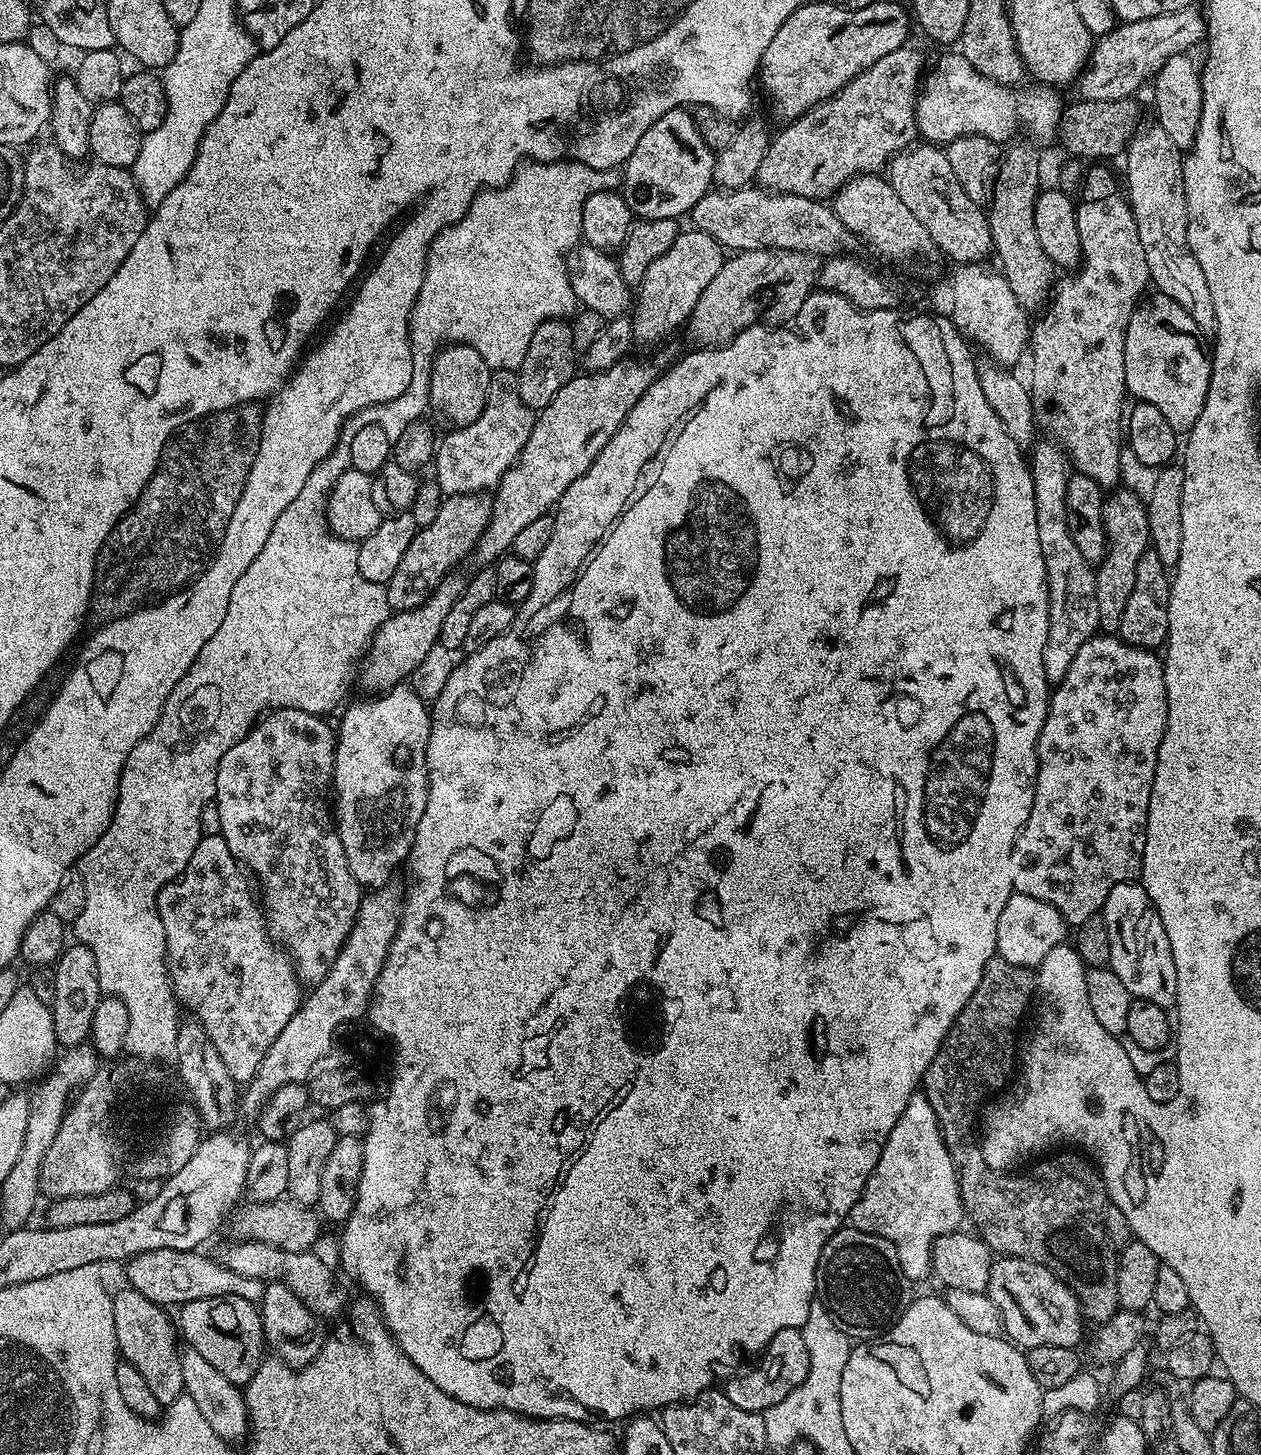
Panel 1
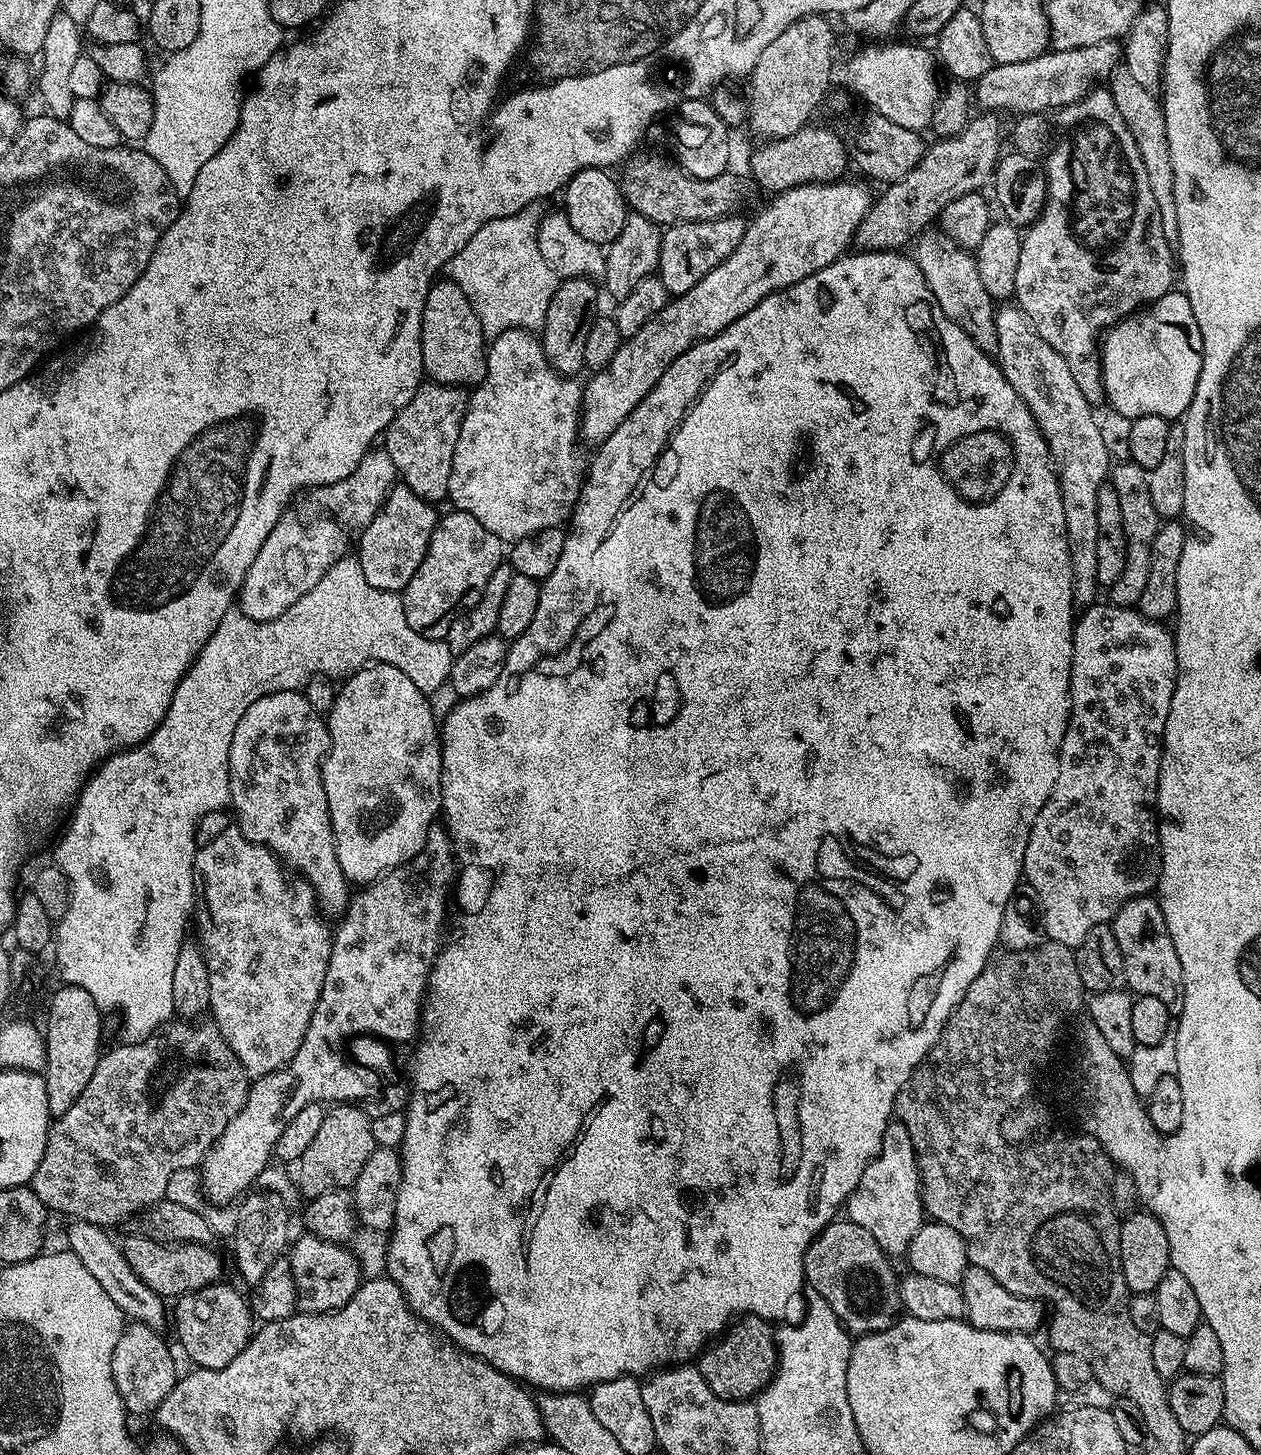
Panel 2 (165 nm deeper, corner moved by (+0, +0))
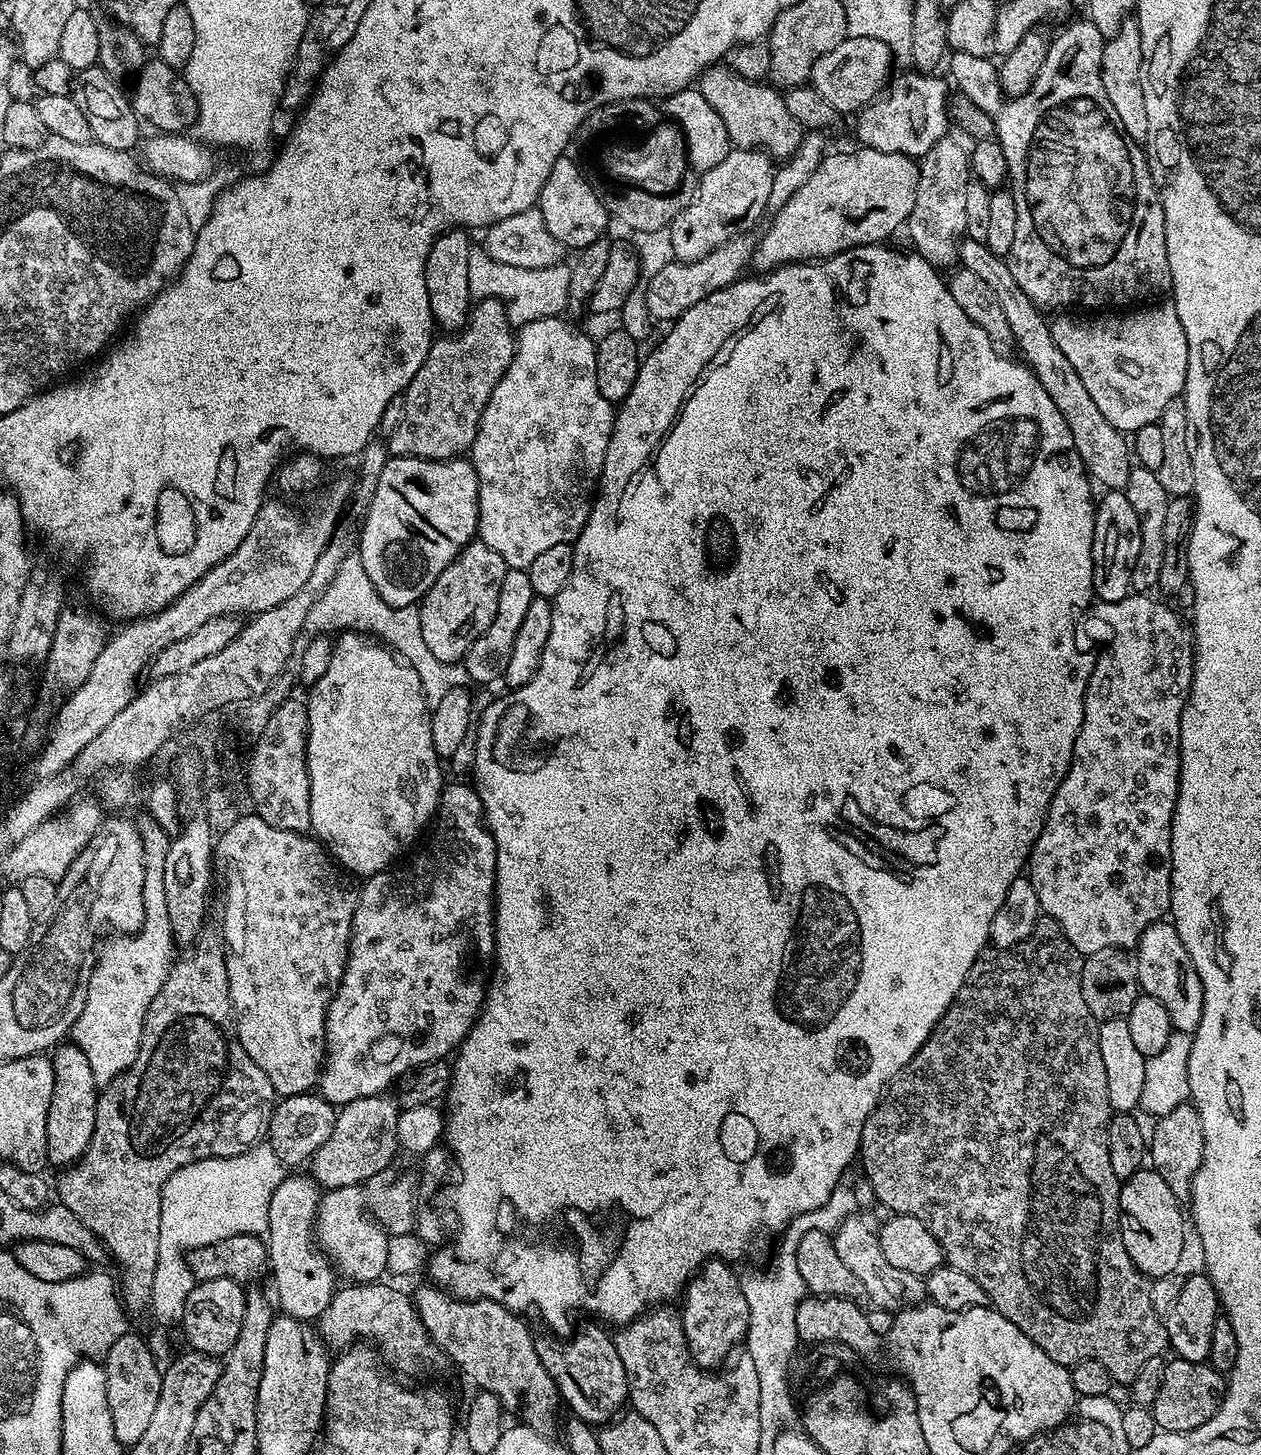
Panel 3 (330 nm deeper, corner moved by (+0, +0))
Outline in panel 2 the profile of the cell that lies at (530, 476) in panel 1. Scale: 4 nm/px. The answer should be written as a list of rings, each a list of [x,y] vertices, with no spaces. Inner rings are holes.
[[[841,178],[827,184],[803,184],[773,195],[769,199],[772,201],[753,220],[745,223],[742,242],[738,242],[736,249],[721,264],[714,266],[714,270],[710,270],[702,282],[690,286],[686,294],[671,297],[668,304],[662,306],[662,310],[658,310],[654,318],[642,326],[642,330],[638,330],[638,334],[623,341],[608,367],[588,376],[588,385],[585,383],[582,388],[579,435],[583,439],[585,436],[592,446],[603,444],[610,434],[614,434],[614,430],[618,430],[618,426],[622,426],[622,422],[626,422],[638,402],[642,402],[642,398],[654,390],[658,378],[662,378],[662,374],[666,374],[666,370],[670,370],[673,362],[682,358],[686,350],[693,348],[700,340],[708,340],[726,330],[726,326],[738,322],[742,314],[754,310],[754,306],[758,306],[758,302],[770,294],[802,282],[810,274],[830,266],[845,255],[853,243],[858,226],[867,218],[874,199],[873,193],[868,193],[867,183],[859,184],[856,180],[848,179]]]

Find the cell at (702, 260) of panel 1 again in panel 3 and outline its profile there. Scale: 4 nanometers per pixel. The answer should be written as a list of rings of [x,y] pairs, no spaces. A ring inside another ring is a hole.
[[[733,147],[714,166],[714,170],[706,170],[700,177],[700,189],[696,192],[696,197],[689,199],[683,210],[674,218],[671,227],[668,228],[670,239],[673,242],[673,254],[680,262],[690,260],[701,260],[706,258],[714,250],[722,247],[731,236],[737,235],[744,223],[752,224],[767,208],[772,204],[772,187],[776,177],[777,165],[767,152],[762,152],[758,148],[737,148]]]

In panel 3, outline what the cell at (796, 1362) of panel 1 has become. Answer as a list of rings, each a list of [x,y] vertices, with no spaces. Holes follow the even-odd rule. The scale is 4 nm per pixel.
[[[708,1260],[688,1281],[683,1300],[684,1337],[692,1361],[705,1370],[719,1369],[737,1351],[735,1348],[745,1343],[750,1326],[749,1307],[739,1285],[737,1269],[726,1260]]]

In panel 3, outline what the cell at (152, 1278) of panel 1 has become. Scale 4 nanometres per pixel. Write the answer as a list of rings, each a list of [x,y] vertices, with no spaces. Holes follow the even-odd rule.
[[[308,1174],[285,1175],[270,1198],[266,1243],[268,1268],[276,1283],[274,1300],[283,1315],[293,1316],[295,1320],[319,1321],[338,1291],[338,1273],[333,1261],[320,1247],[314,1231],[321,1199],[320,1185]]]

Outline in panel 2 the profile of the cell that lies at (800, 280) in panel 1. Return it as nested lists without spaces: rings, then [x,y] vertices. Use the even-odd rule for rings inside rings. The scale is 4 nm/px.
[[[984,110],[979,113],[981,116],[973,115],[967,126],[960,133],[952,137],[937,139],[929,143],[924,150],[924,157],[916,161],[914,170],[906,174],[906,178],[895,180],[892,184],[883,189],[881,196],[877,195],[872,201],[872,208],[868,216],[858,226],[854,237],[854,244],[857,249],[865,252],[886,252],[889,250],[903,249],[903,244],[911,245],[914,238],[919,237],[925,231],[928,223],[939,217],[944,207],[950,202],[962,198],[963,195],[971,192],[979,192],[991,181],[996,164],[1002,155],[1000,148],[1000,120],[995,111]]]

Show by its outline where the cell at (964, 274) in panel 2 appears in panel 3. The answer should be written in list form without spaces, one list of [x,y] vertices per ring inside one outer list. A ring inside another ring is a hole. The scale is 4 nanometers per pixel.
[[[944,136],[918,160],[918,198],[906,225],[906,232],[916,247],[915,255],[938,270],[951,269],[957,263],[960,241],[965,239],[964,231],[968,228],[968,187],[974,184],[969,145],[963,139],[955,140],[954,136]]]

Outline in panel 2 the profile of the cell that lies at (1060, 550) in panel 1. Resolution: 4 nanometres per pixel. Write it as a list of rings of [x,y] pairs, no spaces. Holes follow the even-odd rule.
[[[1008,302],[996,309],[996,333],[998,342],[994,353],[1000,365],[1000,372],[1014,386],[1018,398],[1026,402],[1026,410],[1034,418],[1038,430],[1048,443],[1048,452],[1056,469],[1062,490],[1062,511],[1066,514],[1066,534],[1070,546],[1070,566],[1072,567],[1072,598],[1077,605],[1091,606],[1097,603],[1098,596],[1098,490],[1110,476],[1110,459],[1108,460],[1108,444],[1104,441],[1104,432],[1098,421],[1092,417],[1093,405],[1078,390],[1078,382],[1074,382],[1074,374],[1070,374],[1070,366],[1066,366],[1066,358],[1034,330],[1034,322],[1015,303]]]

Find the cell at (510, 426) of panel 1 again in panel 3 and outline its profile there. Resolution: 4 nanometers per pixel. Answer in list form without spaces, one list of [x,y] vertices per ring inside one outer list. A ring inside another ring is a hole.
[[[540,316],[537,320],[528,320],[524,325],[519,325],[516,337],[516,353],[510,362],[510,366],[502,374],[498,386],[494,388],[494,394],[486,404],[486,410],[482,412],[482,418],[478,422],[476,437],[470,449],[470,459],[474,470],[478,474],[480,489],[478,490],[478,510],[480,511],[479,539],[484,541],[490,550],[498,550],[509,568],[523,568],[527,570],[545,550],[550,546],[558,546],[575,542],[580,536],[580,531],[586,526],[588,515],[592,509],[594,493],[600,483],[600,472],[604,469],[606,458],[606,446],[610,442],[612,433],[612,421],[614,419],[614,404],[602,396],[598,388],[598,374],[596,373],[596,344],[594,340],[584,332],[571,328],[564,320],[556,316]]]

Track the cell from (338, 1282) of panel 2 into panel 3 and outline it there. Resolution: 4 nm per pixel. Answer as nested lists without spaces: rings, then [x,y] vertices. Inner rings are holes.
[[[361,1185],[329,1188],[323,1193],[320,1211],[316,1213],[316,1239],[325,1253],[334,1261],[334,1267],[345,1281],[370,1284],[388,1272],[386,1254],[389,1233],[372,1219],[368,1205],[364,1203]]]

